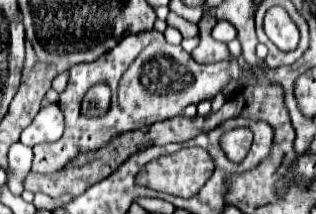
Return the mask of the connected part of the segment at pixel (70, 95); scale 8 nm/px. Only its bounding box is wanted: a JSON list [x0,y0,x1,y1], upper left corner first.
[33,30,249,174]

